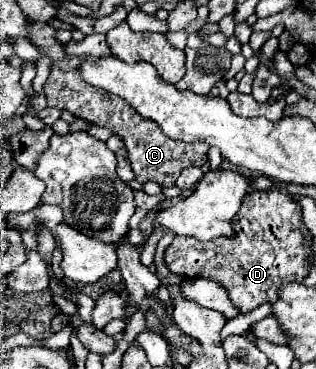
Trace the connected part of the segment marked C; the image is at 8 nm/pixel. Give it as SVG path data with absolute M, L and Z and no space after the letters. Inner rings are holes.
M33 24L29 38L35 46L45 50L45 56L53 60L51 74L43 86L47 96L47 106L57 106L61 110L65 108L77 118L83 118L91 124L99 124L103 128L109 128L113 134L119 134L125 140L127 158L141 184L157 182L163 188L171 188L171 184L177 180L183 168L203 166L207 162L207 150L209 150L207 144L199 144L199 142L185 144L181 140L171 140L169 136L163 134L163 130L155 122L139 116L139 112L135 112L135 108L131 108L123 98L115 94L107 94L101 88L87 84L79 72L81 58L61 58L63 46L55 40L55 30L51 24Z

